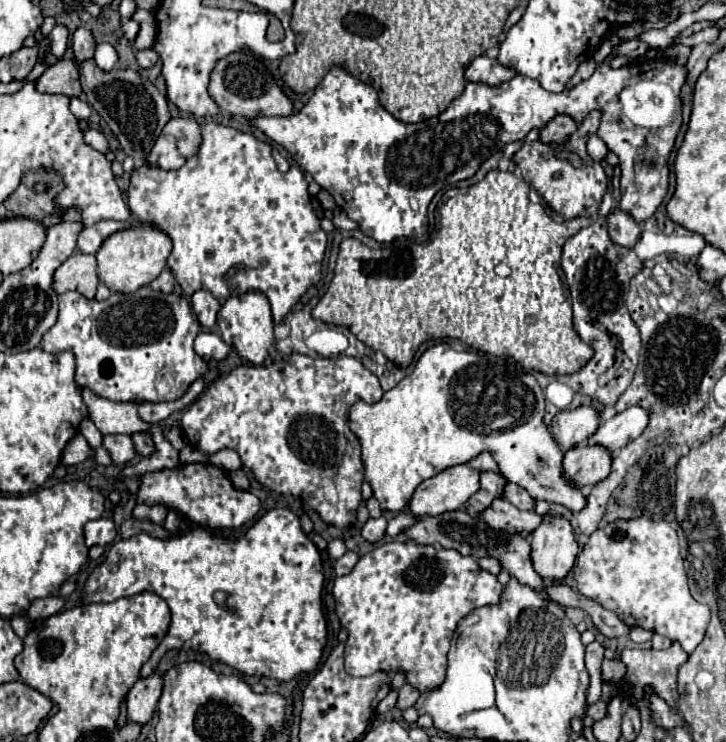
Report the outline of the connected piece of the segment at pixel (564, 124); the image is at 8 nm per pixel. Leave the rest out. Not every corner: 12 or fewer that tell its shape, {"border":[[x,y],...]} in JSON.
{"border":[[568,114],[556,116],[540,130],[540,140],[562,144],[578,130]]}

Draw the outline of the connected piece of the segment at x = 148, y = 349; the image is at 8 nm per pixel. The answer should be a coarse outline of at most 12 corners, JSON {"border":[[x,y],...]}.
{"border":[[60,294],[42,350],[114,402],[170,402],[220,376],[188,300]]}

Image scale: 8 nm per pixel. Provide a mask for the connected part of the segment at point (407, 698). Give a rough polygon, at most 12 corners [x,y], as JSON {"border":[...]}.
{"border":[[404,684],[398,690],[396,708],[406,710],[414,706],[420,692]]}

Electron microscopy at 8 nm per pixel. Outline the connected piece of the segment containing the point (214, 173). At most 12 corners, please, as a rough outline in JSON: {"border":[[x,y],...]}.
{"border":[[202,126],[178,170],[134,168],[136,222],[186,296],[258,290],[274,324],[322,276],[298,166]]}

